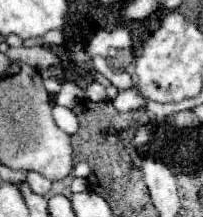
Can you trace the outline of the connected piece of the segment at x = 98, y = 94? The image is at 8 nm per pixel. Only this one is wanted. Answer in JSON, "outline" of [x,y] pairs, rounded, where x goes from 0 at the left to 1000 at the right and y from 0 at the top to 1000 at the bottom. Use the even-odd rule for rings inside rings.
{"outline":[[[448,378],[419,415],[419,452],[438,452],[448,470],[498,470],[527,452],[527,406],[498,396],[488,378]]]}

